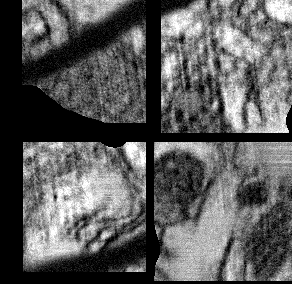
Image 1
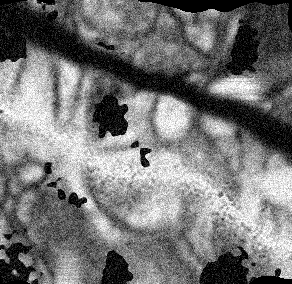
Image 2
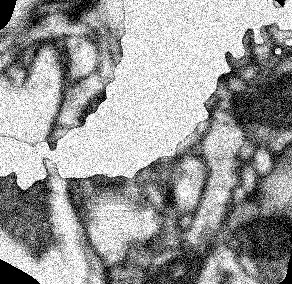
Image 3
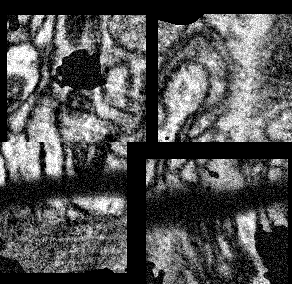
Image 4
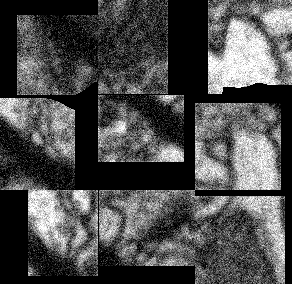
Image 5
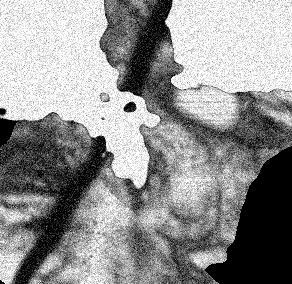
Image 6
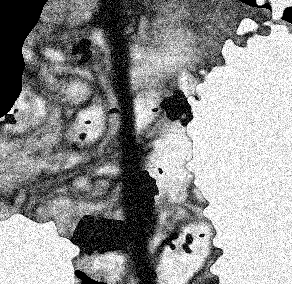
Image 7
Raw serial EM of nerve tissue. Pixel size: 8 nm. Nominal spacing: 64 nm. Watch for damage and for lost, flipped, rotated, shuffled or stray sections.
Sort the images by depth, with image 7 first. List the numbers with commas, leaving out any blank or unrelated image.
7, 6, 1, 4, 2, 3, 5

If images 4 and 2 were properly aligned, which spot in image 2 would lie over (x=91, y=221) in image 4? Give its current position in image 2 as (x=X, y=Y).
(x=139, y=234)

